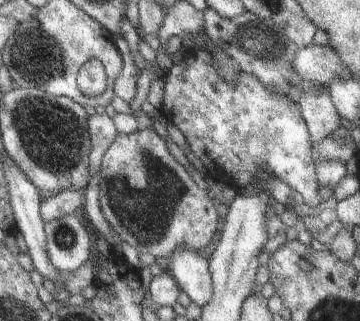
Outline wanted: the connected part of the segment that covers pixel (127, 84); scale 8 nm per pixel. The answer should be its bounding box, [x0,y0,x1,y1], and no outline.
[113,35,137,103]

